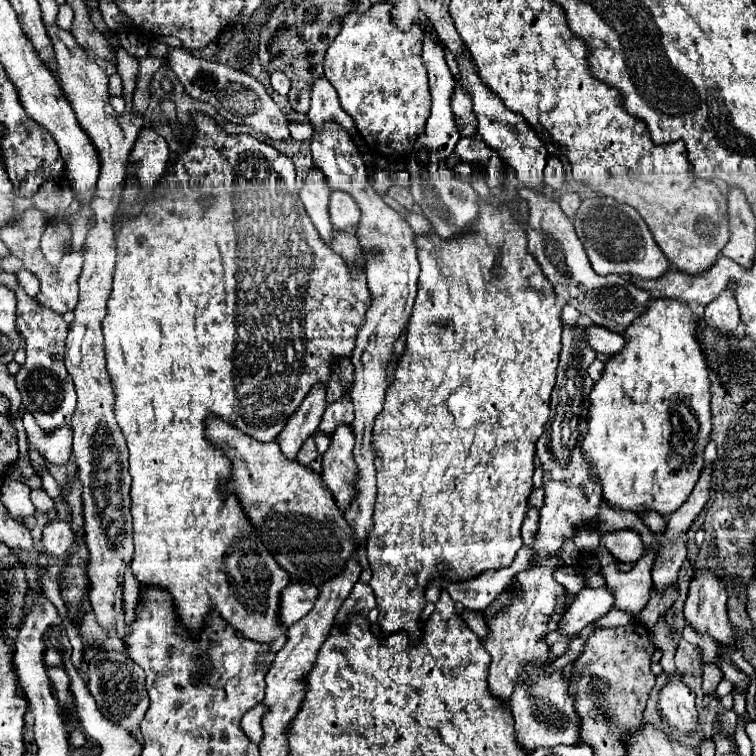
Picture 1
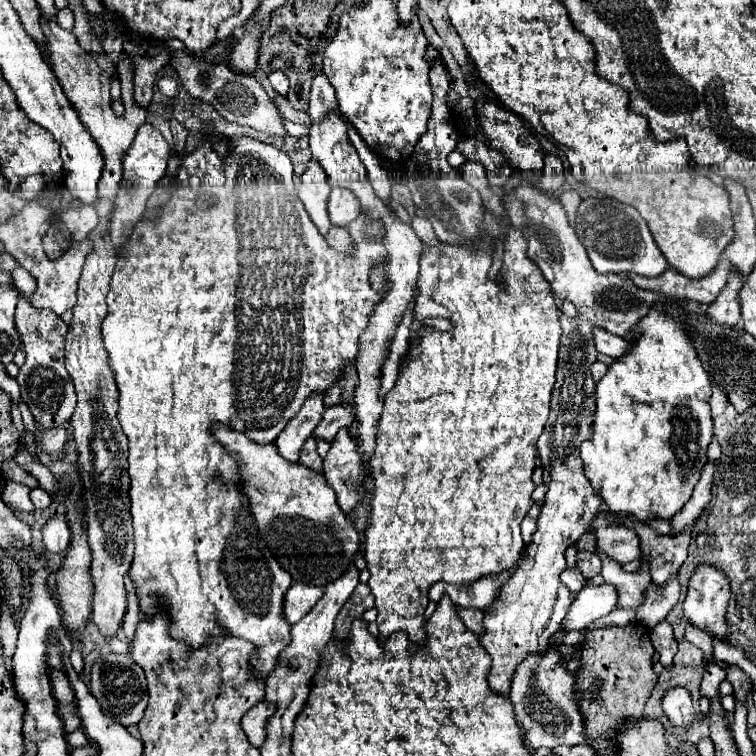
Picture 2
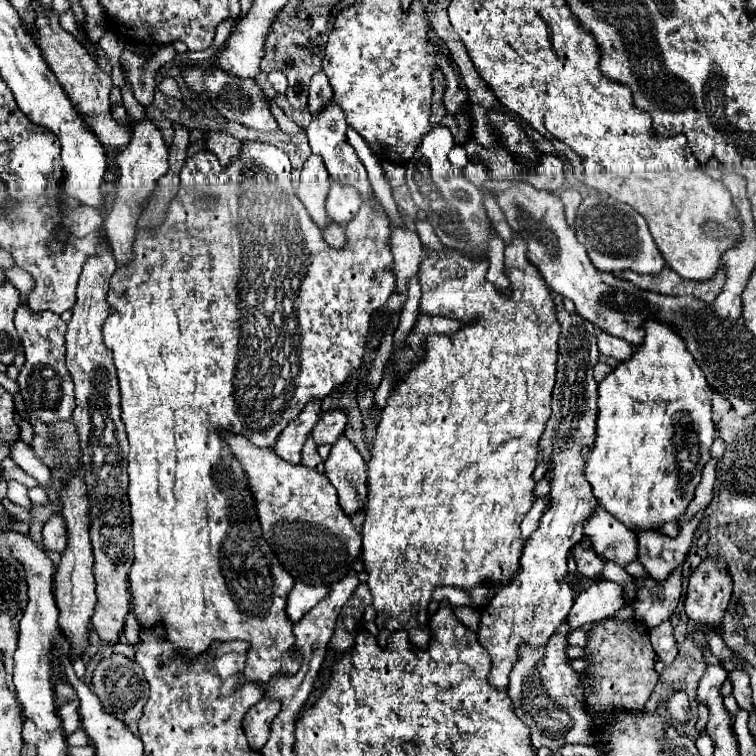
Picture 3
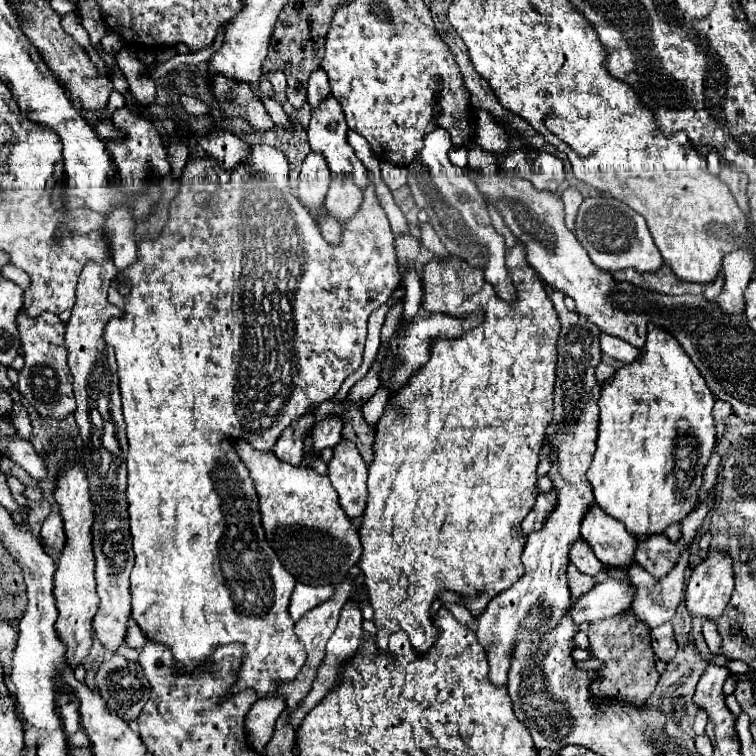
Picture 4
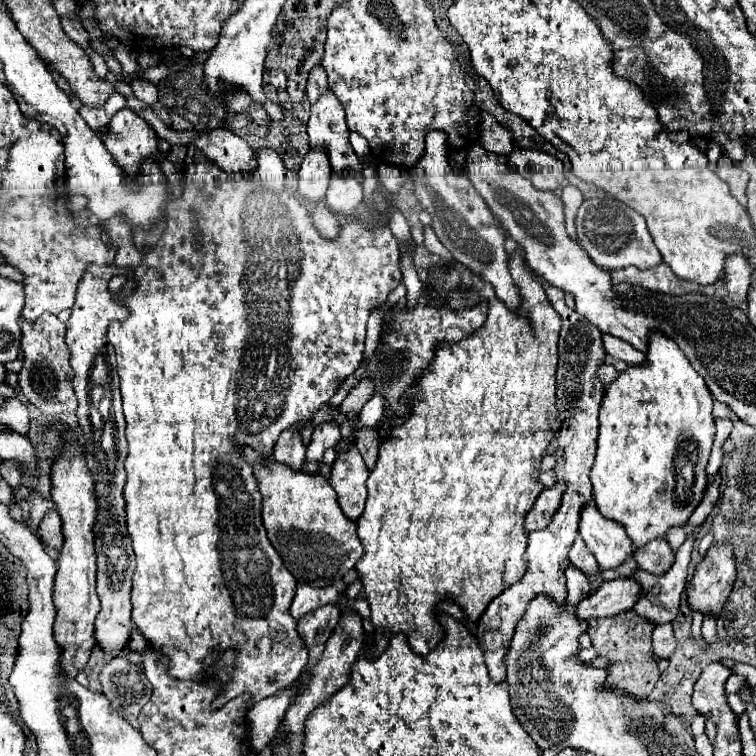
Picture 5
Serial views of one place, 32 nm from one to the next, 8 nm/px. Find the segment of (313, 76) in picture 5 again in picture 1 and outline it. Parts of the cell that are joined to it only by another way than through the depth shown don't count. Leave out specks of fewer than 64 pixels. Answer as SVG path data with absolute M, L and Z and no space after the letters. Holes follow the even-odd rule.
M326 78L316 80L312 88L312 108L308 112L308 120L316 128L334 122L340 128L344 128L348 134L356 134L354 120L344 112L334 86Z

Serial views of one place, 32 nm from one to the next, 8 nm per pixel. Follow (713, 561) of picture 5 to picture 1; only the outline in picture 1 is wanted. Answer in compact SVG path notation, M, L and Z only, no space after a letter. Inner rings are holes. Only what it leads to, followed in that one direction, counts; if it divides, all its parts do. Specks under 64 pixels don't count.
M698 572L690 582L684 616L698 634L710 636L724 648L736 648L734 626L726 612L724 584L712 572Z

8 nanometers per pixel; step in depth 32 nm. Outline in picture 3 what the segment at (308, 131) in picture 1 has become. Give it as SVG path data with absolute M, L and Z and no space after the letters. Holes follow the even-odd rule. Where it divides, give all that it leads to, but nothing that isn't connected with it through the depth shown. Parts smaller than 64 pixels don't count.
M268 99L268 103L270 104L270 109L272 110L274 116L276 116L276 120L279 123L282 131L290 135L295 135L299 132L305 131L303 127L297 125L295 122L286 117L284 112L275 104L272 99Z

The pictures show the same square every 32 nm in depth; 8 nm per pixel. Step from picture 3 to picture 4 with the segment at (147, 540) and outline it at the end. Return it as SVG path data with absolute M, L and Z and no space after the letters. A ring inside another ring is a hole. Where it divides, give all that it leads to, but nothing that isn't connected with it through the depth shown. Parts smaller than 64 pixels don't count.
M252 144L248 146L248 156L244 162L234 166L232 170L220 168L220 164L212 156L200 156L190 158L188 164L182 170L180 180L180 192L170 202L170 216L162 232L156 240L144 238L136 244L138 248L138 260L130 264L128 268L120 270L120 274L114 278L108 300L112 300L114 306L124 310L122 316L110 318L104 328L104 340L108 346L114 348L116 364L118 364L118 378L120 378L120 394L122 394L122 410L124 410L124 422L126 422L126 434L128 434L128 514L130 514L130 534L136 554L136 564L130 574L130 592L132 592L132 618L138 622L142 632L156 642L168 644L172 648L172 654L178 662L178 670L192 672L200 662L204 662L216 644L230 644L230 642L242 642L246 646L242 668L238 670L238 682L232 688L232 692L254 688L260 698L268 696L272 688L280 680L292 680L296 672L300 672L304 664L304 652L300 652L300 644L296 644L294 634L294 622L288 616L288 600L294 588L294 578L290 572L280 564L276 552L268 546L264 538L264 530L260 524L260 512L258 512L258 498L256 490L252 490L252 478L248 476L248 470L242 466L240 458L232 452L230 438L248 438L248 442L258 450L272 450L276 444L280 432L294 420L298 420L302 414L308 412L308 408L318 406L326 398L332 398L342 382L360 368L362 364L362 352L364 352L364 340L366 340L366 326L368 316L388 302L392 292L400 284L400 276L396 276L396 254L392 252L392 230L386 218L386 212L382 210L374 186L368 186L368 196L364 196L364 202L358 210L358 214L344 224L344 240L340 246L328 244L320 228L316 226L314 218L308 214L308 210L302 206L302 202L292 196L290 180L288 180L290 164L282 150L266 144Z

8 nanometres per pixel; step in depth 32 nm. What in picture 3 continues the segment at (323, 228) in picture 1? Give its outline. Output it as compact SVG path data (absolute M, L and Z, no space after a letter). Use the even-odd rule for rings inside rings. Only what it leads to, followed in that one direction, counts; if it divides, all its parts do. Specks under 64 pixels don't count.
M310 156L304 164L296 194L320 230L324 230L330 222L326 214L328 190L330 190L330 184L328 184L328 172L324 172L324 164L320 164L316 156Z

